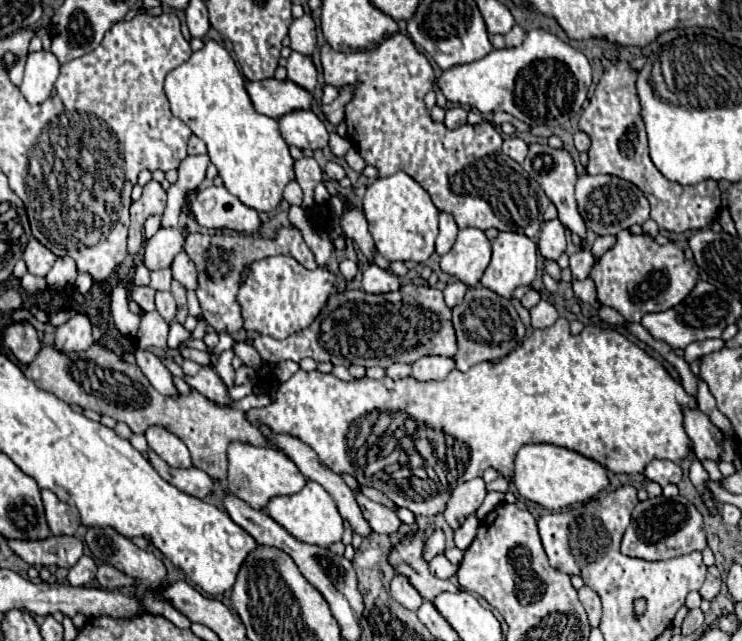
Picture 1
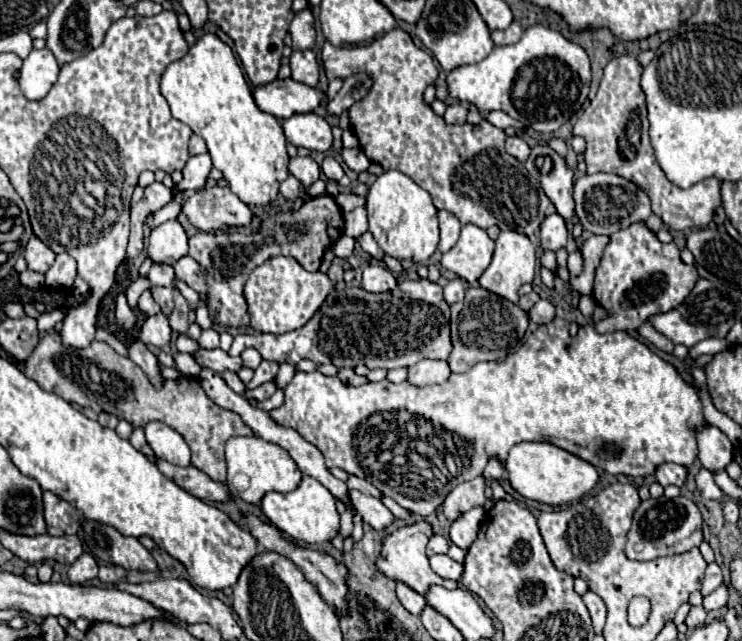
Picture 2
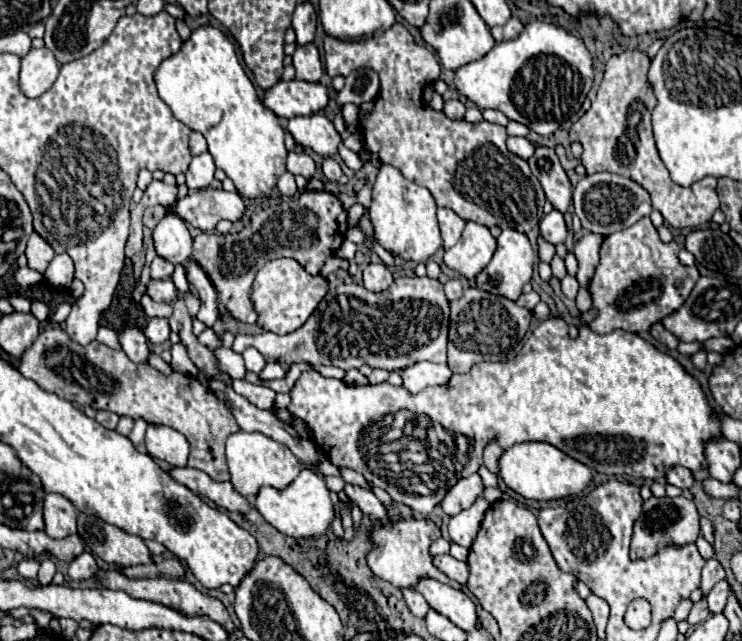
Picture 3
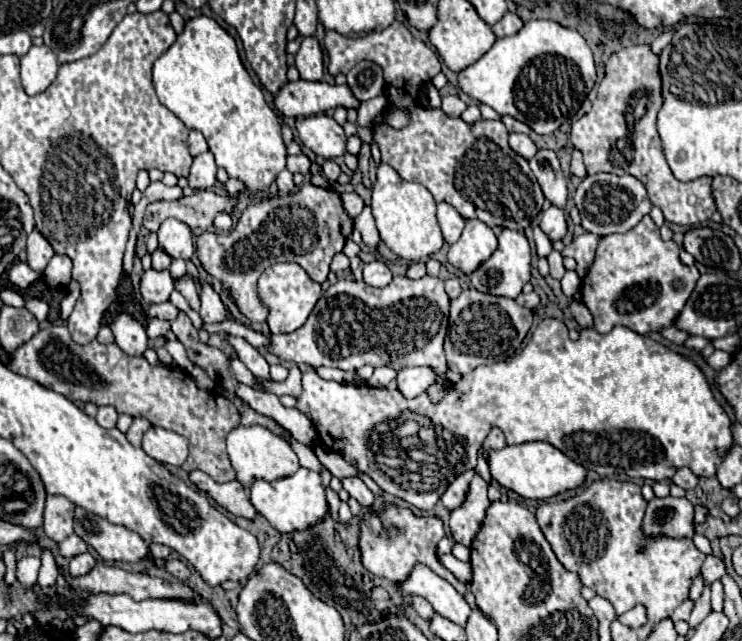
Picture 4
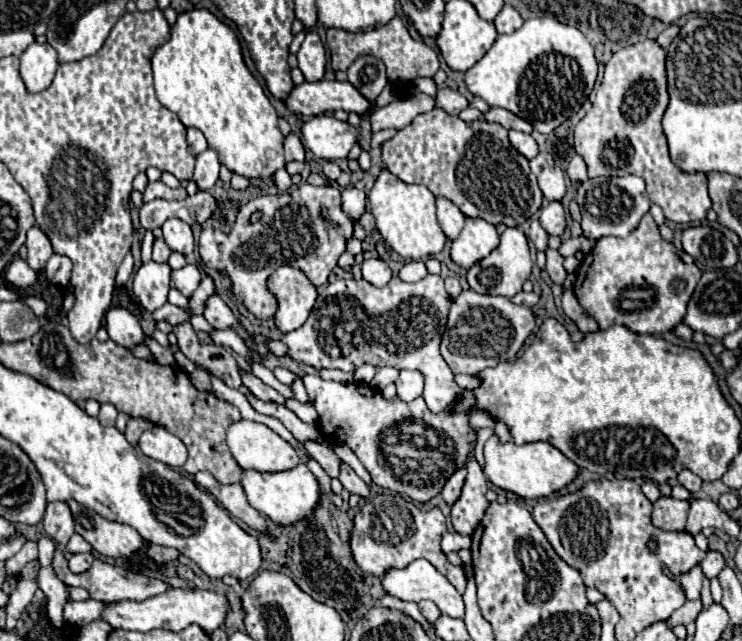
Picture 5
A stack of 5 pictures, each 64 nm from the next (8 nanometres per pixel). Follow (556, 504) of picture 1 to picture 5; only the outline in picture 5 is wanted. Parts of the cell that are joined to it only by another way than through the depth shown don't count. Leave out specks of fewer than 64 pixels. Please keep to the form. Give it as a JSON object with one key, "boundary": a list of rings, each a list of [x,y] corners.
{"boundary":[[[492,434],[484,444],[482,472],[494,486],[502,490],[510,490],[522,498],[542,498],[572,482],[578,474],[578,466],[548,442],[518,446],[512,442],[500,442],[500,438]]]}

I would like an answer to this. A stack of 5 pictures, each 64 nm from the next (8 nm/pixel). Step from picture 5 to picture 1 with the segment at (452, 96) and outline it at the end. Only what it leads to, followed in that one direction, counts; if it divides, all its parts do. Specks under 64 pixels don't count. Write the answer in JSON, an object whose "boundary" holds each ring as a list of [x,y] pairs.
{"boundary":[[[460,106],[446,110],[444,124],[446,124],[448,128],[458,128],[460,124],[466,124],[466,110],[464,110],[464,108],[460,108]]]}

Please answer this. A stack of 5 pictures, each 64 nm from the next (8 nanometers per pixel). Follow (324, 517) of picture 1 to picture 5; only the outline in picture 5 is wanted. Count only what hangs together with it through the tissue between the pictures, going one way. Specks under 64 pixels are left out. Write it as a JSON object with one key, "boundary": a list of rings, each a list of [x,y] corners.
{"boundary":[[[298,464],[296,468],[288,470],[288,472],[256,472],[256,470],[248,470],[242,472],[242,488],[244,494],[250,502],[250,506],[254,506],[260,514],[268,516],[272,522],[276,524],[294,524],[296,520],[302,520],[304,516],[308,516],[314,506],[318,504],[318,480],[316,476],[308,470],[306,464]]]}

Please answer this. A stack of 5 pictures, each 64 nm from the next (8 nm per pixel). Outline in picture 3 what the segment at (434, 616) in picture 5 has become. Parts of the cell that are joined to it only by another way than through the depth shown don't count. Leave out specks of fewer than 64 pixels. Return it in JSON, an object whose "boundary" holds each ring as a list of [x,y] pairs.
{"boundary":[[[406,588],[406,590],[404,590],[404,600],[406,600],[410,612],[412,612],[414,616],[418,616],[418,618],[424,618],[424,616],[428,614],[428,610],[430,610],[428,602],[424,600],[424,596],[418,594],[418,592],[412,590],[412,588]]]}

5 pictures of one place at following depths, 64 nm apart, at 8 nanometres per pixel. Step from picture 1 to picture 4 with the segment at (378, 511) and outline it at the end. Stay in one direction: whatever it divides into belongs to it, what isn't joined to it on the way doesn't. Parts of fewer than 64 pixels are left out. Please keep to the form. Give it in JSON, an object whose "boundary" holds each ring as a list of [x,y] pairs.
{"boundary":[[[348,476],[348,478],[342,478],[342,484],[344,484],[344,490],[352,496],[352,498],[356,498],[362,506],[372,506],[372,502],[374,502],[374,494],[368,490],[368,486],[360,480],[360,478],[356,478],[356,476]]]}

